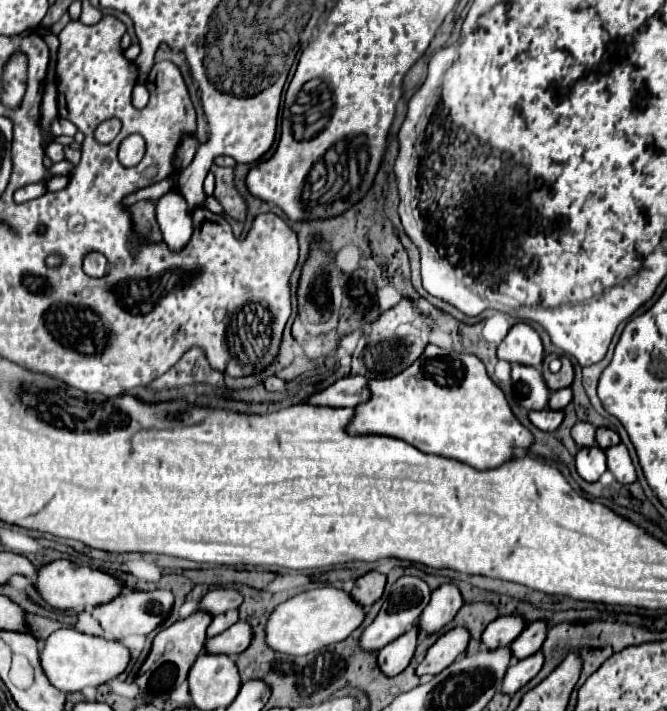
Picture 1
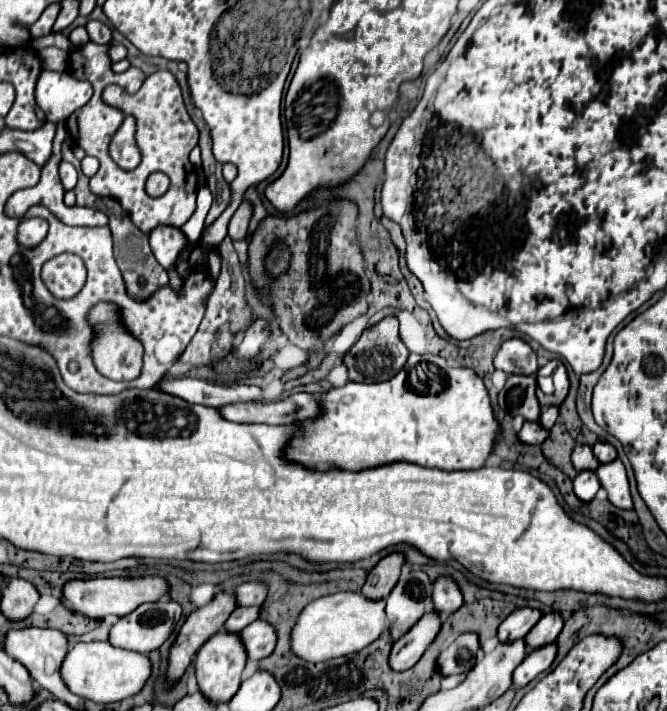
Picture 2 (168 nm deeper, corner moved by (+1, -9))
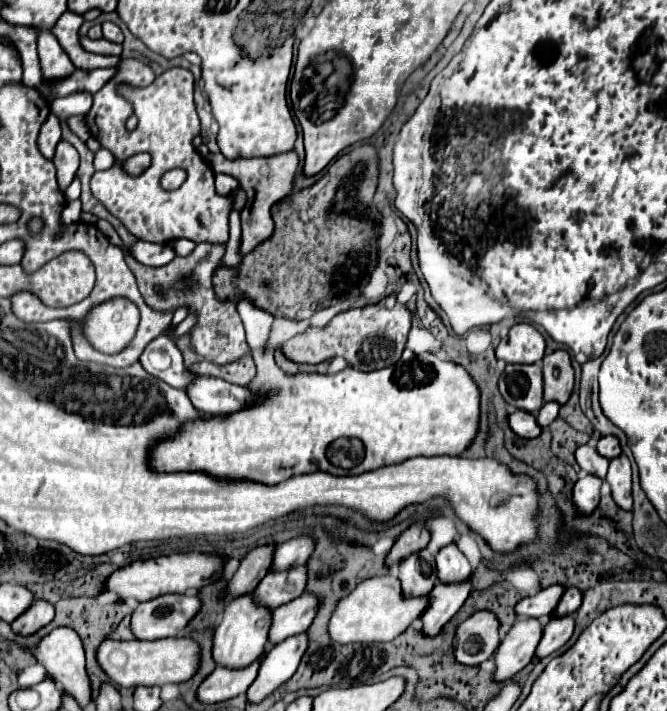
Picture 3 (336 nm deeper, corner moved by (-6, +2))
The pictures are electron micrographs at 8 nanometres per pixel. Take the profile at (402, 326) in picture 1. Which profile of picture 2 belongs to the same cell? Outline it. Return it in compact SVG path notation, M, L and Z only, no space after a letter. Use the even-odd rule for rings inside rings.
M387 315L373 327L365 329L359 341L349 349L349 353L343 357L343 363L349 369L349 381L359 381L359 383L379 383L391 379L407 361L409 351L403 345L399 337L399 321L393 315Z

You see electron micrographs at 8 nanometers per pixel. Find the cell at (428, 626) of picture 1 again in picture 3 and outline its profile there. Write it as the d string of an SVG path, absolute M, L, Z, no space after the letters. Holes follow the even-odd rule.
M448 544L436 554L436 568L440 582L446 584L458 584L472 576L472 566L456 544Z

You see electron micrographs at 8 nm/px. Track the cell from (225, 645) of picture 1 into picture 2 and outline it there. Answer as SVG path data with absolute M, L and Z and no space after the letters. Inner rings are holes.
M265 619L253 621L239 635L241 635L243 643L245 643L245 649L247 649L247 655L249 655L251 661L265 659L267 655L273 653L275 645L277 645L277 631Z

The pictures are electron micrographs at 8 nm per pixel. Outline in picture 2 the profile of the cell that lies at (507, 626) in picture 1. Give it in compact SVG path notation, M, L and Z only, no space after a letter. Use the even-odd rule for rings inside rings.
M523 607L513 611L501 625L499 625L499 641L515 641L527 635L529 629L533 629L533 625L541 619L541 611L539 609L531 609L531 607Z

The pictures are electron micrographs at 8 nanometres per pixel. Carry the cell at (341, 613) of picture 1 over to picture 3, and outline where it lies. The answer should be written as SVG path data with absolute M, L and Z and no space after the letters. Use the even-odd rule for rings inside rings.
M392 574L362 580L348 596L336 602L328 620L328 636L332 642L388 642L402 634L412 620L426 608L426 598L402 598L400 580Z

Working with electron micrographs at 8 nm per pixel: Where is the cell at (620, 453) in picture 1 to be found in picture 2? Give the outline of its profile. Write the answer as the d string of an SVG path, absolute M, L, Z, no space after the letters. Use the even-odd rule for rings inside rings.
M615 459L613 463L599 465L597 479L599 479L601 487L609 493L609 501L615 507L619 507L619 509L631 509L633 507L627 473L625 473L625 467L619 459Z

